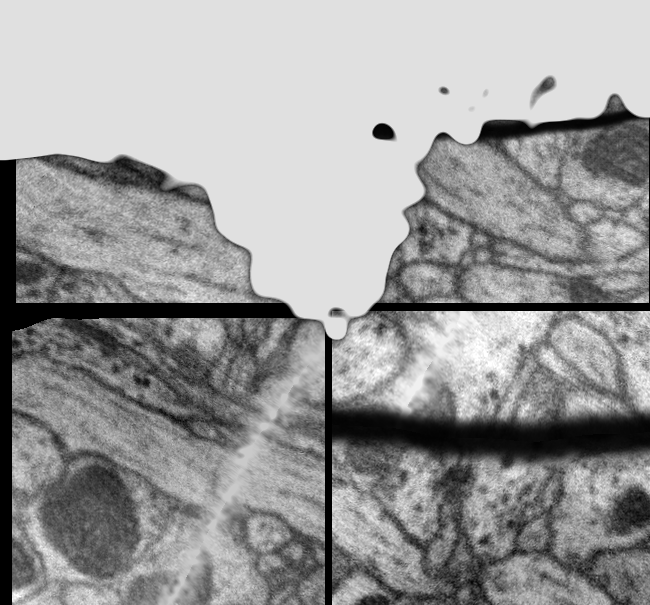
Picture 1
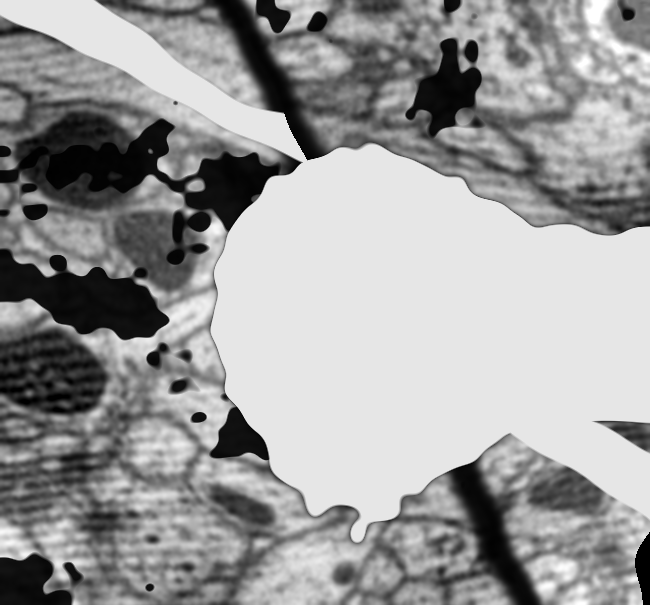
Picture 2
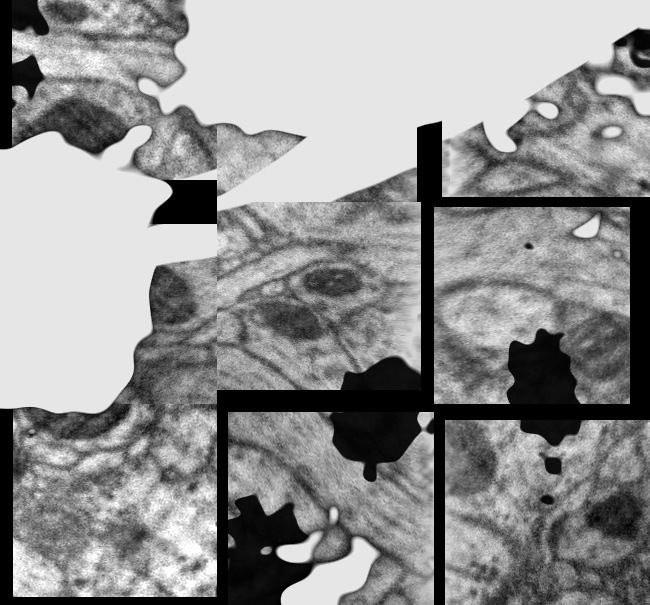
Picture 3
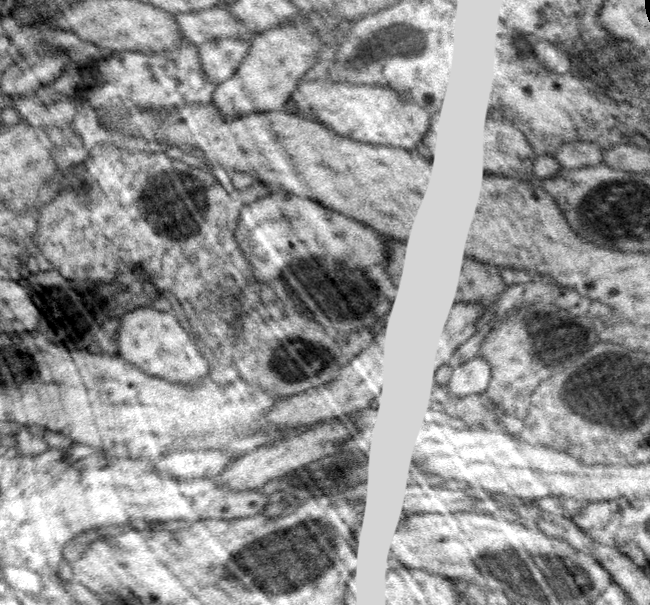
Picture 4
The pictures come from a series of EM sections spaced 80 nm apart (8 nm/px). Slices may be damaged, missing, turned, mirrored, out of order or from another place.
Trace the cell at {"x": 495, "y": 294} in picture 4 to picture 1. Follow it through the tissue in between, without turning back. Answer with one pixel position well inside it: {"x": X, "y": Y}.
{"x": 582, "y": 345}

